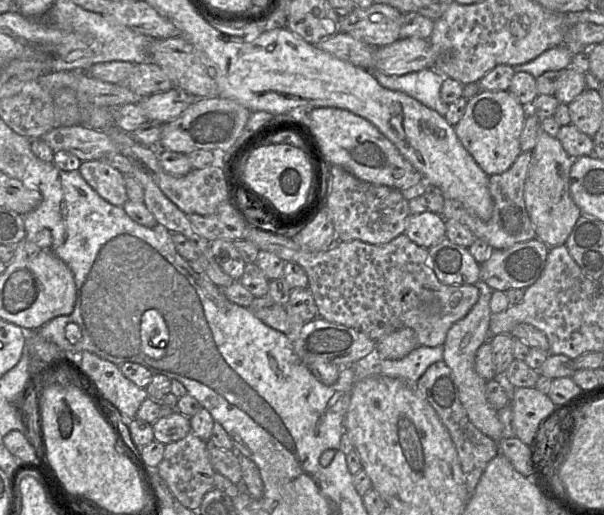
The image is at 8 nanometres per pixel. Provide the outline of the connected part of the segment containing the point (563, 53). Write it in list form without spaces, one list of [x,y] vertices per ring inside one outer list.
[[[561,44],[545,50],[527,63],[512,67],[515,72],[527,72],[537,78],[546,71],[561,71],[571,66],[574,54],[566,45]]]

